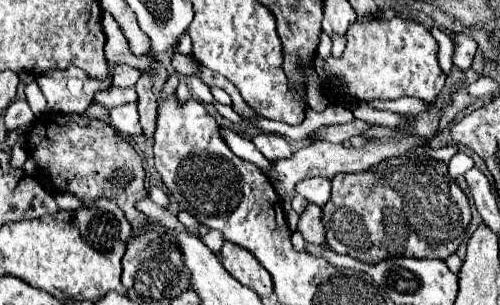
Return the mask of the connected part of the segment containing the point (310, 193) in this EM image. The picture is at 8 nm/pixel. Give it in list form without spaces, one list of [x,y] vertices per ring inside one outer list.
[[[309,178],[309,180],[301,180],[295,186],[295,192],[301,194],[305,200],[323,206],[329,200],[329,192],[331,192],[331,180],[321,180],[321,178]]]

